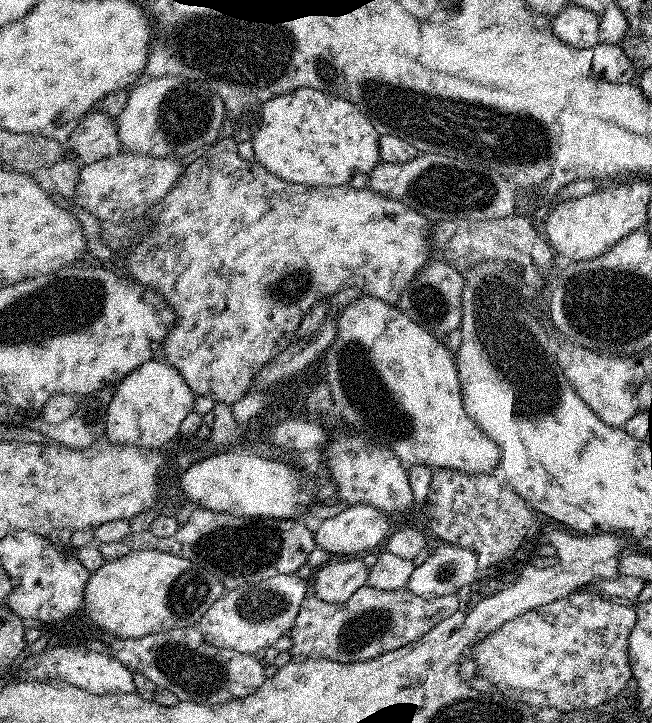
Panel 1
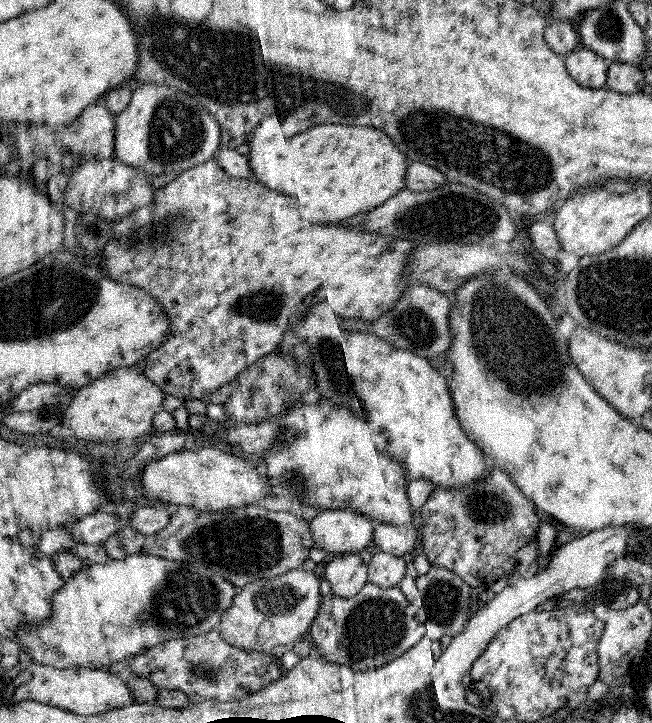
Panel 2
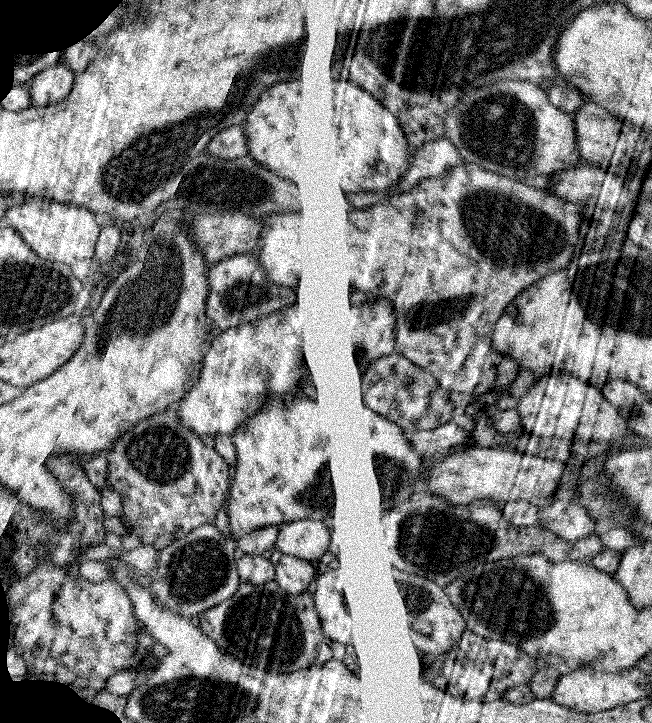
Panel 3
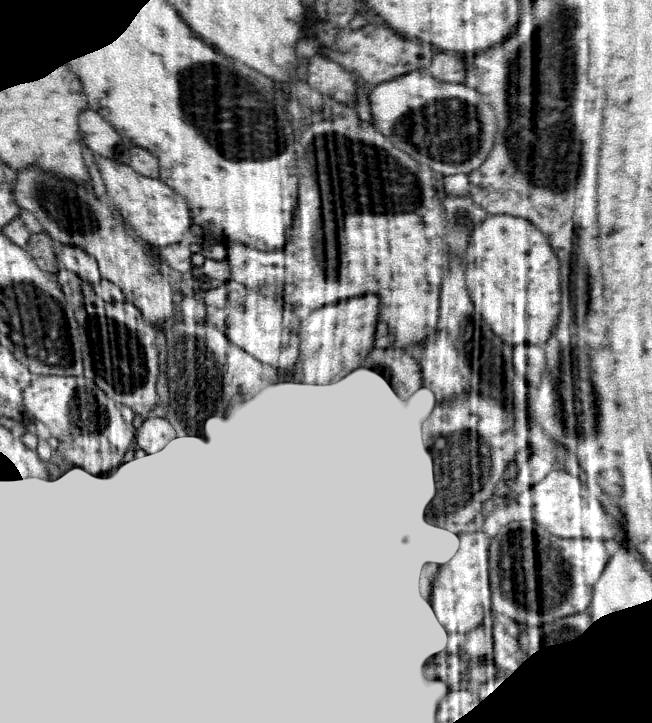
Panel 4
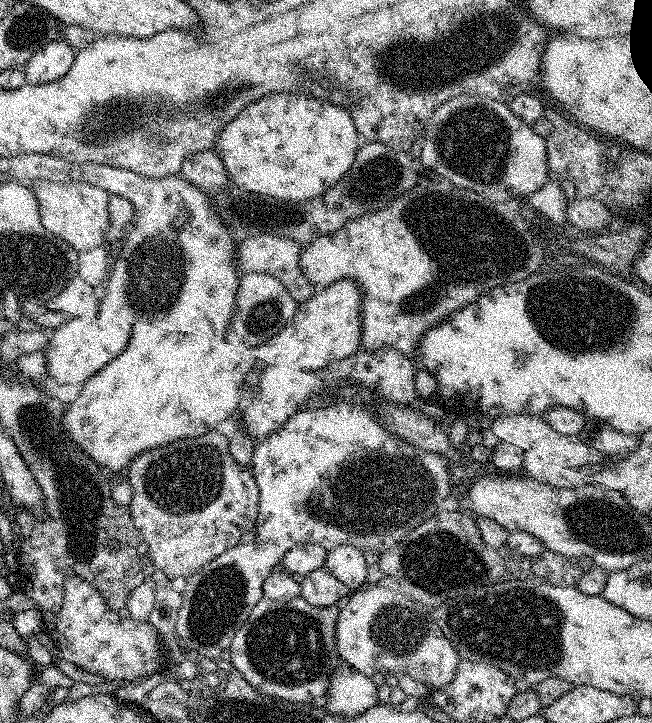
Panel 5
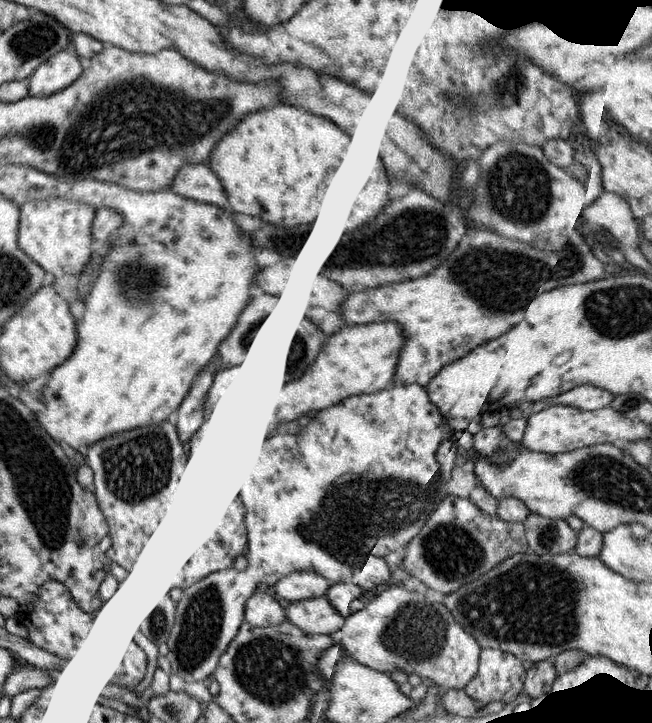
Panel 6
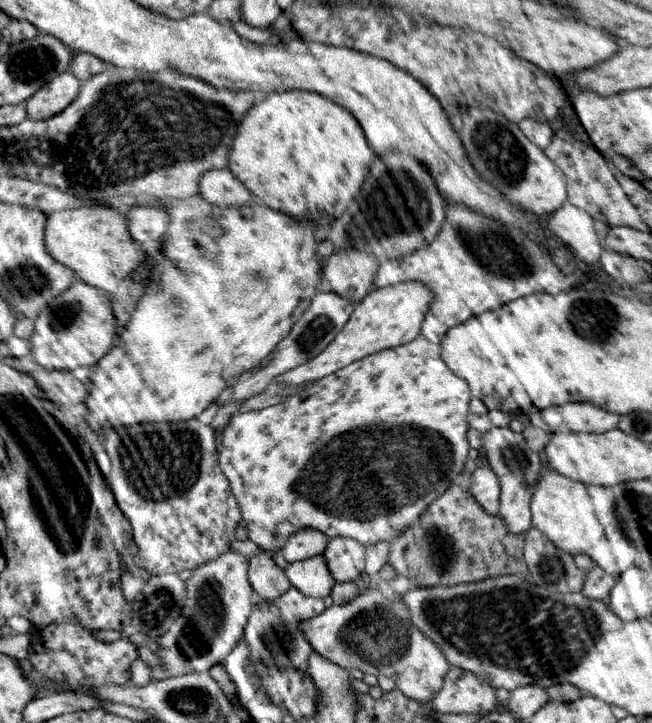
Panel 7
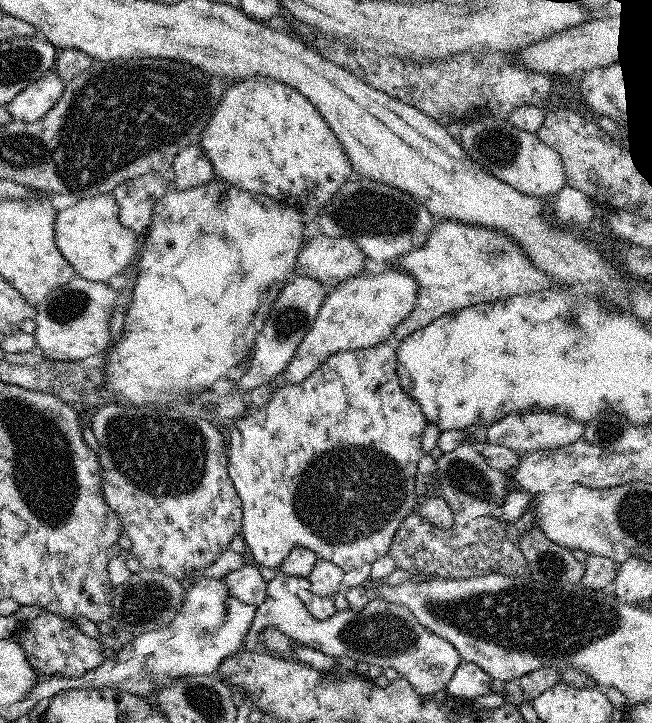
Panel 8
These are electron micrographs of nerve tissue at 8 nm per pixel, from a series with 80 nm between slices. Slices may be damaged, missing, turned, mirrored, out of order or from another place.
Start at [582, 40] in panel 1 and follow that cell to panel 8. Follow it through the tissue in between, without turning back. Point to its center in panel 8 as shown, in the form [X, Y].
[33, 103]

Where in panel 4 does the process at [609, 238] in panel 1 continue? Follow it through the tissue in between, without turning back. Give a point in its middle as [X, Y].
[566, 509]

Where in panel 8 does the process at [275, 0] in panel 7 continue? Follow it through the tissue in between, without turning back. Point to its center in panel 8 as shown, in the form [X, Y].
[256, 0]

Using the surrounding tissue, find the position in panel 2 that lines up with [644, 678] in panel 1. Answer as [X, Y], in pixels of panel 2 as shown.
[605, 688]

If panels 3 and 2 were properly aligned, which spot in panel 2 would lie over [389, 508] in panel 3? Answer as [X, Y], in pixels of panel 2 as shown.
[282, 509]

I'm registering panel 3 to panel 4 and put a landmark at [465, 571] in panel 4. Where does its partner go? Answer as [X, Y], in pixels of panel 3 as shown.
[59, 341]

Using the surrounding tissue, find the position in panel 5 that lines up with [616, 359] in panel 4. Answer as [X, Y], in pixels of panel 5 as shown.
[175, 85]

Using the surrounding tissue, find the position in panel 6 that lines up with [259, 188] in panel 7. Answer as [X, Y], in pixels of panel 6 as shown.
[229, 187]

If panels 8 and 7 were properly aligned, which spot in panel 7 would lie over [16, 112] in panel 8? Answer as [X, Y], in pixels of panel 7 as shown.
[26, 116]

